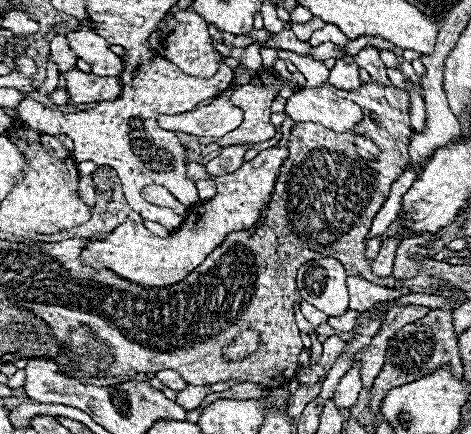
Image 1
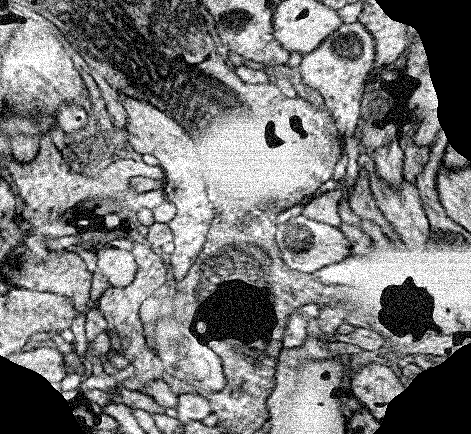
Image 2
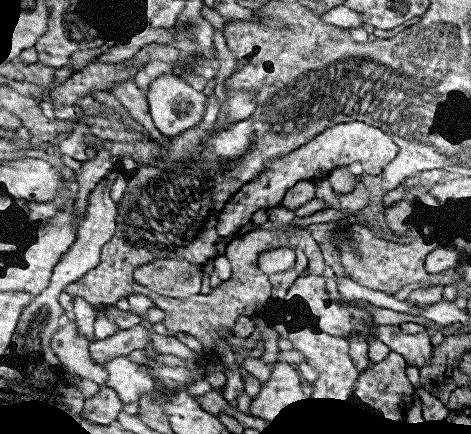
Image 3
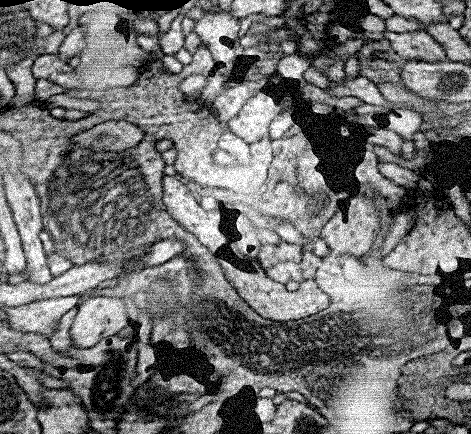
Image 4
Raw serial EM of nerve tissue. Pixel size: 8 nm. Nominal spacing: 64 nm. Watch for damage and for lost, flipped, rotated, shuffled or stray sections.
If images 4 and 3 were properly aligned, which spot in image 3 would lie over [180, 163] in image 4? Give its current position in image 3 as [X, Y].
[233, 254]

